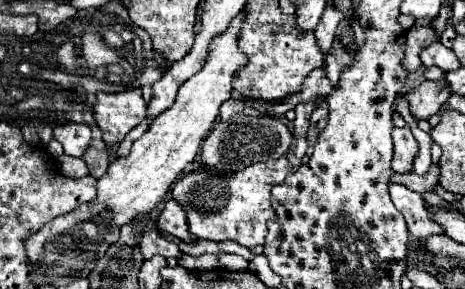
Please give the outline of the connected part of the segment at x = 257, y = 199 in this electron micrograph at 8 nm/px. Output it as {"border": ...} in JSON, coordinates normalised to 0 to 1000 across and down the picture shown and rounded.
{"border":[[[684,346],[654,353],[632,374],[637,381],[632,491],[619,533],[602,540],[598,554],[555,561],[503,602],[447,602],[447,588],[426,581],[426,588],[396,602],[370,644],[370,685],[387,699],[387,713],[396,713],[396,734],[404,740],[404,796],[417,817],[465,830],[465,837],[499,830],[529,858],[568,851],[568,824],[576,810],[576,768],[594,754],[594,734],[585,734],[585,706],[581,706],[581,657],[585,644],[606,637],[611,616],[632,581],[645,581],[649,567],[645,554],[662,512],[658,471],[662,471],[662,436],[667,436],[667,394],[680,360]]]}

